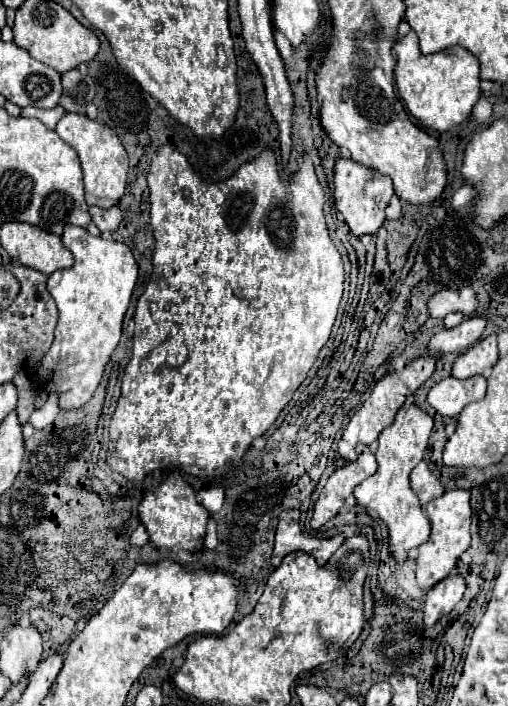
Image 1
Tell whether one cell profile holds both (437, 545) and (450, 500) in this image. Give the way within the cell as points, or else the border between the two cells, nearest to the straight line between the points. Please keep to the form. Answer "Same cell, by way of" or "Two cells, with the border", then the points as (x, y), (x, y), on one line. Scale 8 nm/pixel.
Same cell, by way of (446, 523), (442, 512)

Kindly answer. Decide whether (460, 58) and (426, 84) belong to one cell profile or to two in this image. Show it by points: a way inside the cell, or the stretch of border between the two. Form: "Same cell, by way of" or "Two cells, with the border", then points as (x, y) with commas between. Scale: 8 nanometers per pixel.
Same cell, by way of (438, 88)

